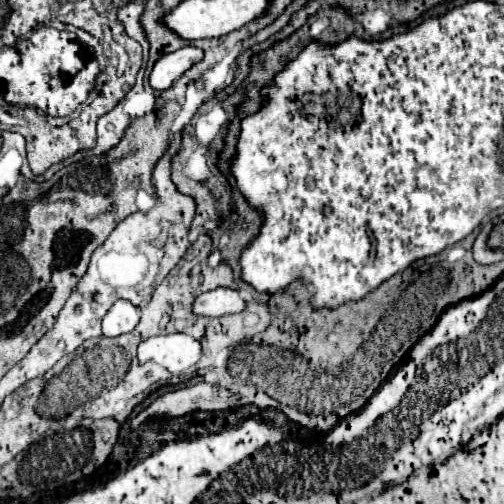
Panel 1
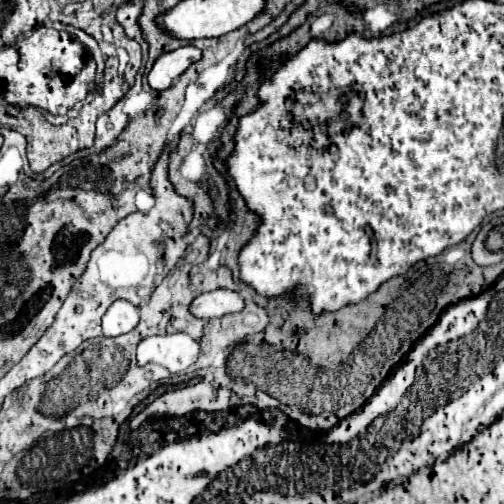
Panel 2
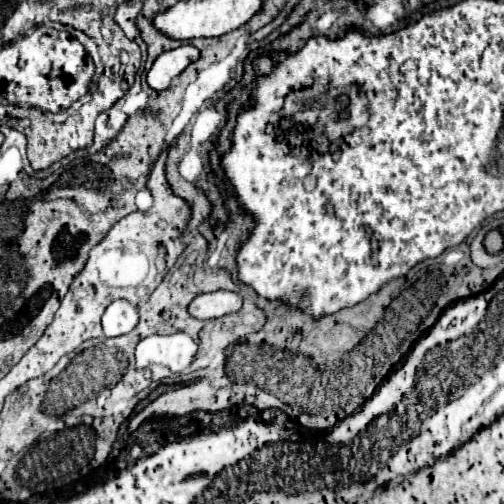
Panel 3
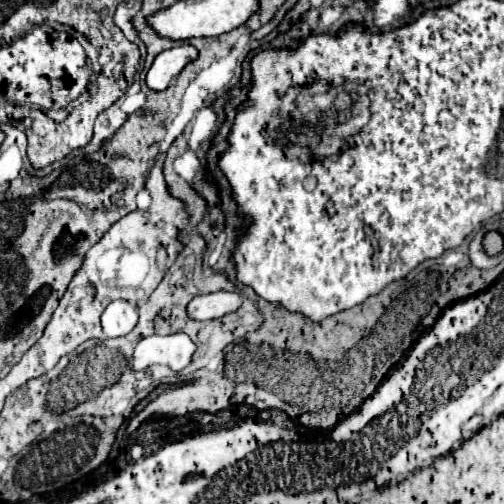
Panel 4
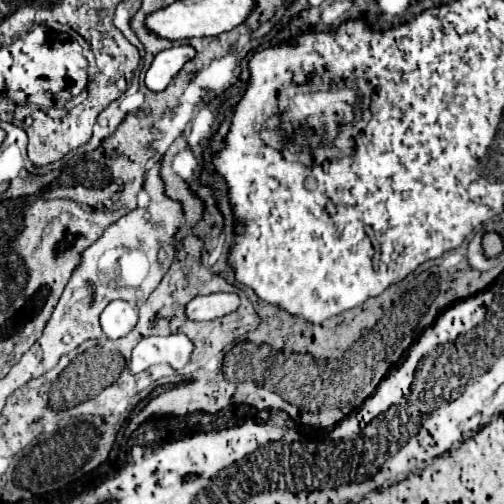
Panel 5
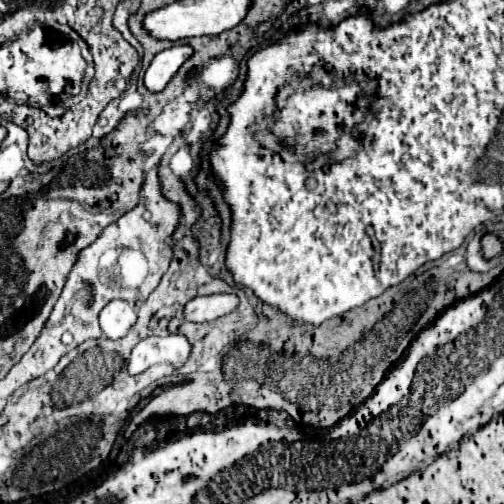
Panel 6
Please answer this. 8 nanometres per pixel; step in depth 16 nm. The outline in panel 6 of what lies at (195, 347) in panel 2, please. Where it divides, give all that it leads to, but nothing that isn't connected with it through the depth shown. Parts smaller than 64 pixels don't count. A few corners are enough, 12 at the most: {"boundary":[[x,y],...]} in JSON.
{"boundary":[[182,334],[148,336],[130,358],[128,374],[170,362],[182,368],[192,344]]}

